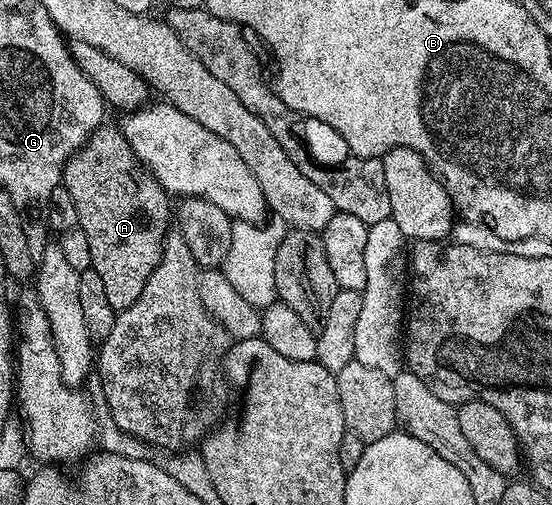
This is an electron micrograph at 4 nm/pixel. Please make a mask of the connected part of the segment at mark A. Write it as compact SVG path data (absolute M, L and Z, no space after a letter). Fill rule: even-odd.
M109 124L98 125L70 157L63 183L75 203L77 225L91 247L91 268L103 279L111 307L120 311L143 295L143 287L159 263L165 234L171 229L171 197L137 160L120 128Z

